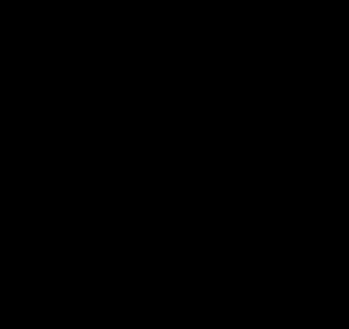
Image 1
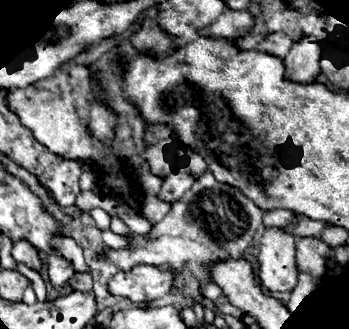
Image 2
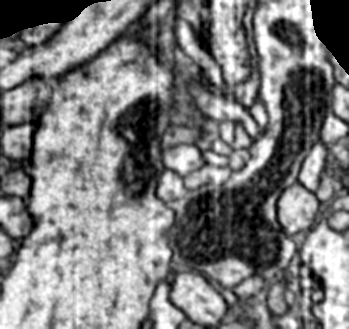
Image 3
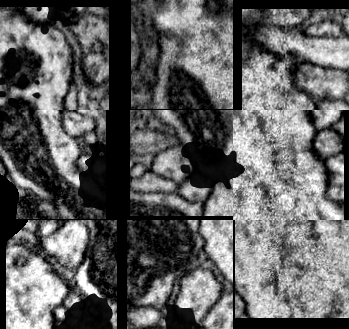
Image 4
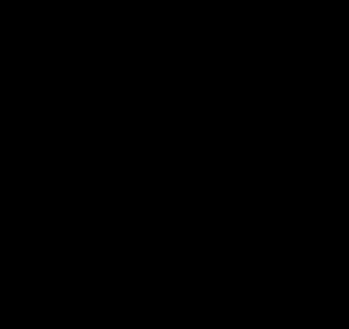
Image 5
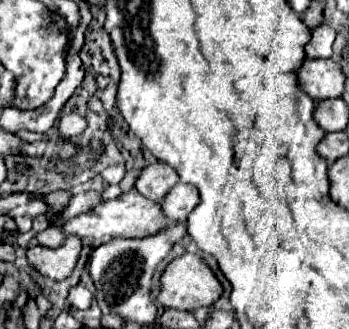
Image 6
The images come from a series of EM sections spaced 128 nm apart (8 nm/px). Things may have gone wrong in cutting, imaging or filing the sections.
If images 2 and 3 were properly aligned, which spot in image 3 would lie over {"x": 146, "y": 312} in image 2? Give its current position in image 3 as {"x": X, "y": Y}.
{"x": 313, "y": 221}

